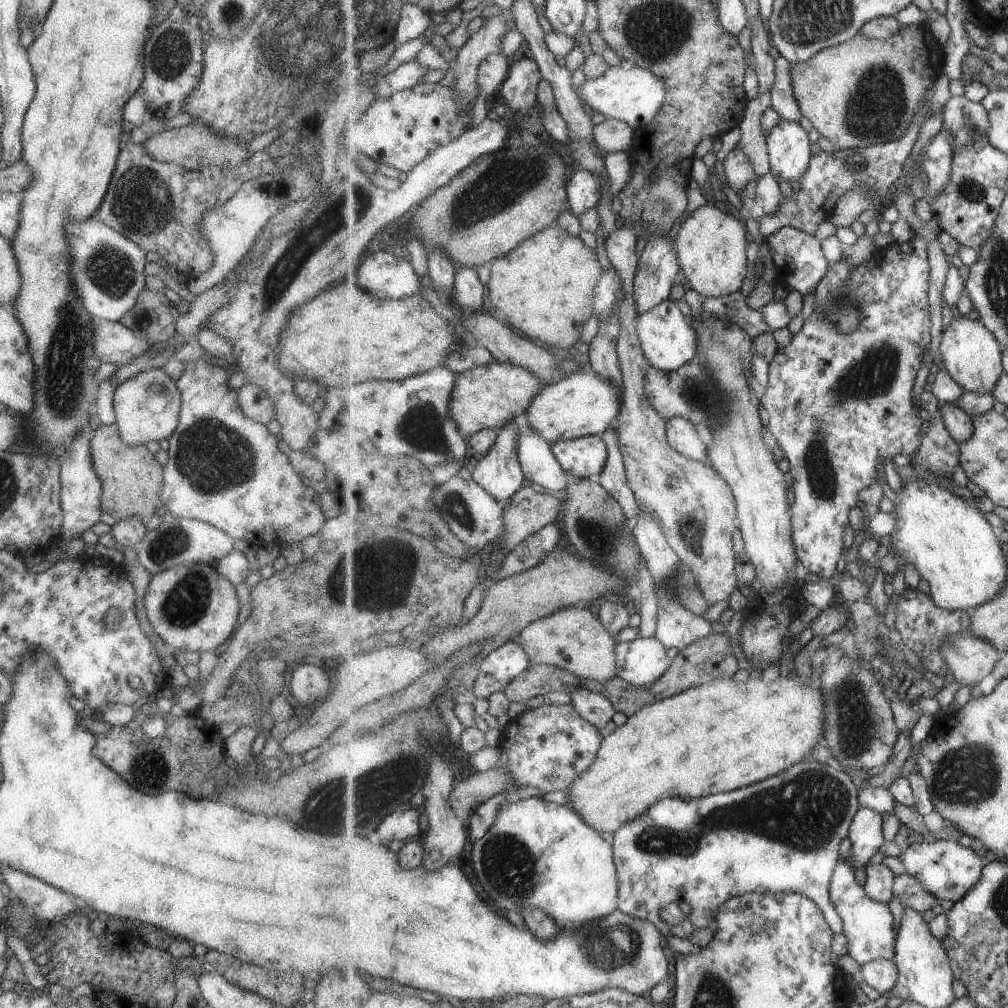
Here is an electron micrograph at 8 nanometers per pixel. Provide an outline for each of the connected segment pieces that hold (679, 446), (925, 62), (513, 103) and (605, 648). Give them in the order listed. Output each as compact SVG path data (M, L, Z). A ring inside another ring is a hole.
M676 416L668 421L668 434L670 444L678 451L698 462L706 462L712 465L711 451L706 442L700 436L700 430L694 422L690 422L688 418Z
M927 25L904 26L888 40L873 39L858 33L852 40L819 52L808 62L793 63L796 96L804 116L833 144L843 149L855 149L886 144L906 136L918 112L928 102L926 92L932 90L943 72L946 55L934 40Z
M523 57L511 67L501 94L514 113L530 114L538 106L538 84L543 79L541 66L534 58Z
M570 606L533 622L518 638L530 654L532 663L556 665L586 680L600 684L619 677L616 646L618 641L606 628L600 615L594 615L588 606Z

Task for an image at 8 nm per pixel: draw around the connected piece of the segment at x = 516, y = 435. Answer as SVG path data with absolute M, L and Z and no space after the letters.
M514 418L500 429L496 446L479 461L473 478L500 502L512 498L526 482L520 462L520 432L523 419Z

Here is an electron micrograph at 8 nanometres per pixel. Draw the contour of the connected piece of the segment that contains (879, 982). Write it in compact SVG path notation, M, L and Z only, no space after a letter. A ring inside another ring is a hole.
M876 959L862 966L859 979L881 993L888 992L899 983L900 966L894 960Z

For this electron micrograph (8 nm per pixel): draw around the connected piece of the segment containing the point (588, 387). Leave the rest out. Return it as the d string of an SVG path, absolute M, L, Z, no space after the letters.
M584 365L578 372L556 384L547 385L535 398L525 420L536 428L550 444L601 435L621 416L624 404L622 386Z

